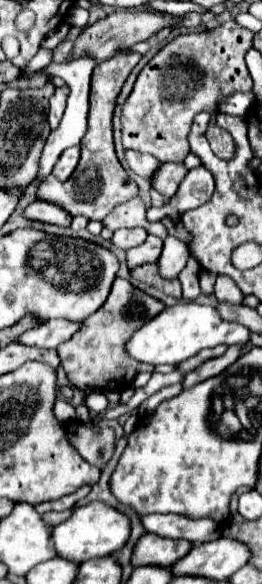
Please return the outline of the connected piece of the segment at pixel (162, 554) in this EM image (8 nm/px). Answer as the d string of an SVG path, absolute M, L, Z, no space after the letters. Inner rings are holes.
M145 533L133 549L131 565L155 565L155 567L171 567L177 559L181 559L193 545L185 539L163 539L159 535Z

